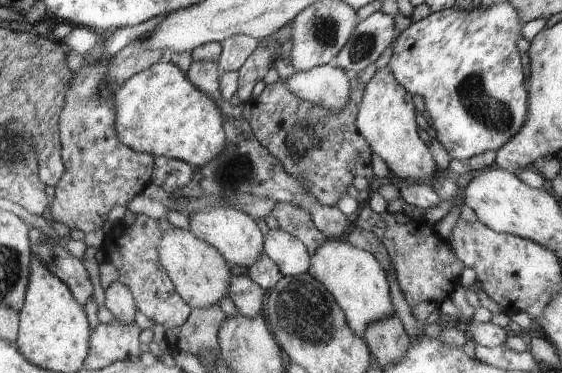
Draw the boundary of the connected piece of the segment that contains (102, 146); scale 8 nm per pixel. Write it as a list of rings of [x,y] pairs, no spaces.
[[[112,31],[104,33],[101,40],[95,45],[94,51],[85,58],[83,66],[78,71],[78,81],[74,81],[74,89],[70,89],[70,105],[66,105],[66,113],[62,113],[62,145],[66,145],[66,173],[62,174],[61,180],[55,186],[55,194],[52,198],[50,215],[54,221],[64,223],[71,230],[80,229],[85,234],[102,227],[107,220],[109,211],[115,205],[130,203],[138,194],[142,194],[152,180],[153,169],[156,167],[156,157],[126,147],[117,136],[114,122],[117,120],[113,95],[115,92],[108,90],[105,85],[110,59],[101,65],[90,66],[101,52],[104,38]]]

